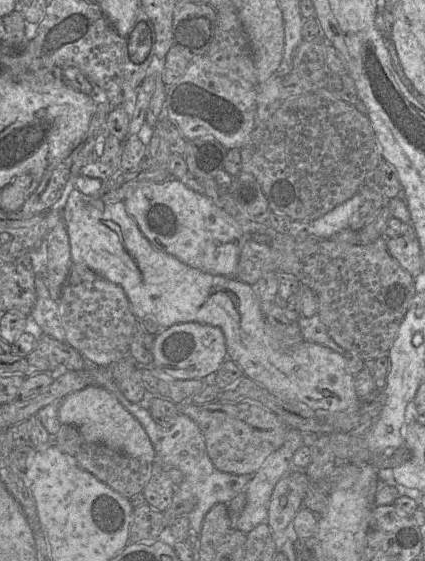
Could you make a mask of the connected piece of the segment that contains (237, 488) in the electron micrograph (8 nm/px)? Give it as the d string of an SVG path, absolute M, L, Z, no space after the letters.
M107 381L105 385L97 385L112 393L119 403L142 425L147 433L157 455L157 460L164 466L174 466L180 469L185 478L179 485L181 491L191 493L197 500L195 508L188 514L191 533L200 535L206 513L217 503L228 503L238 493L242 492L252 474L236 475L220 471L211 461L203 433L199 426L188 416L181 414L170 428L158 425L145 405L130 402L116 386L114 381Z

